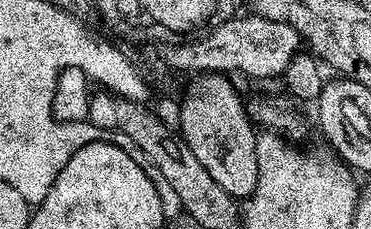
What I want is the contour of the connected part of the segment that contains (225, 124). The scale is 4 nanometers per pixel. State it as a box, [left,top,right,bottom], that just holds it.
[178,73,258,199]

